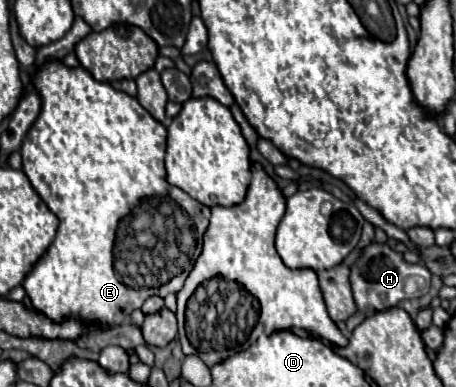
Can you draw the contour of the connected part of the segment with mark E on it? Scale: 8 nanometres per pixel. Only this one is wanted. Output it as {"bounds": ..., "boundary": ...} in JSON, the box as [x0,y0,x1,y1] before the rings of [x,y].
{"bounds":[20,59,210,327],"boundary":[[[58,59],[42,63],[32,75],[32,85],[42,97],[42,109],[20,149],[22,171],[48,209],[60,219],[60,227],[50,249],[30,269],[22,287],[32,307],[52,321],[72,315],[116,327],[134,309],[140,309],[148,297],[166,297],[184,285],[192,263],[202,251],[202,233],[210,209],[196,199],[190,201],[188,193],[166,181],[166,129],[146,113],[138,99],[116,91],[108,83],[94,81],[86,69],[66,67]]]}

